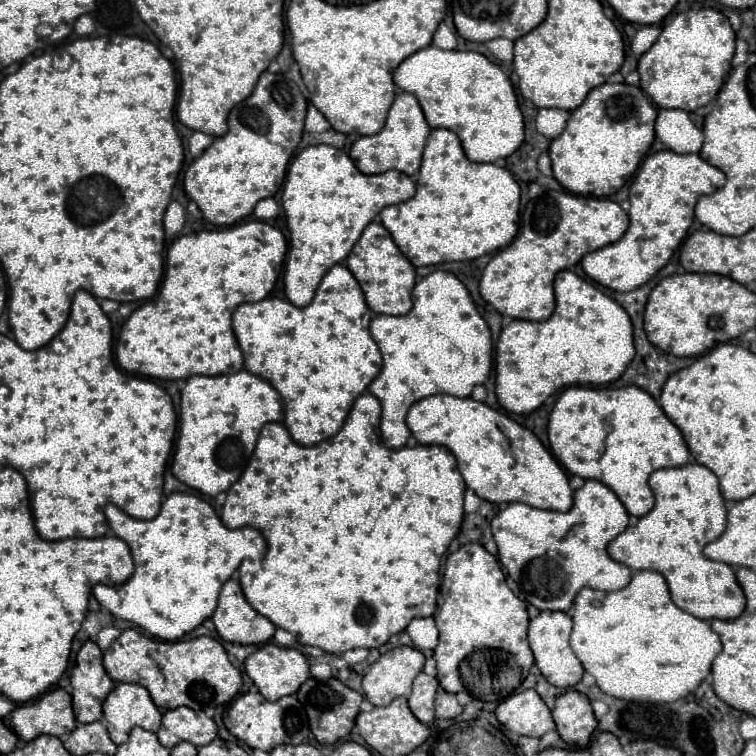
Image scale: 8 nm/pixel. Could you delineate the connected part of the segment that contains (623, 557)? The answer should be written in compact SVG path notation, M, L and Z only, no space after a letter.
M684 464L680 468L658 468L654 474L650 474L650 488L656 494L656 506L646 516L642 516L638 524L628 526L620 536L616 536L608 546L608 554L614 560L634 570L656 570L664 574L674 604L696 618L702 620L738 618L746 608L746 596L736 582L734 568L726 562L706 558L702 552L704 546L714 538L718 538L726 528L726 506L718 486L718 476L710 468L704 468L702 464Z

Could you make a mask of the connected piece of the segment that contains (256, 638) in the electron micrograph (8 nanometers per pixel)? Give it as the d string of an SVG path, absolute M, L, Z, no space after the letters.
M236 578L224 580L212 620L218 634L230 642L258 644L276 632L276 626L246 602Z

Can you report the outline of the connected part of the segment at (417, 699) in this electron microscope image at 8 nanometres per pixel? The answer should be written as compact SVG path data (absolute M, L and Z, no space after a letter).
M420 672L414 680L414 690L408 696L408 706L420 722L430 722L434 718L434 696L436 696L436 678Z

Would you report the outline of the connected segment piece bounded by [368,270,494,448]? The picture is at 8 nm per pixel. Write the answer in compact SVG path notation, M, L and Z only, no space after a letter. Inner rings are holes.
M444 270L434 271L418 280L412 299L413 308L405 316L376 316L370 324L372 338L384 354L384 366L368 386L368 392L380 398L380 436L389 448L406 445L411 435L406 426L406 412L414 400L440 392L470 396L472 388L483 384L493 368L490 328L456 276ZM440 356L448 356L448 360Z

